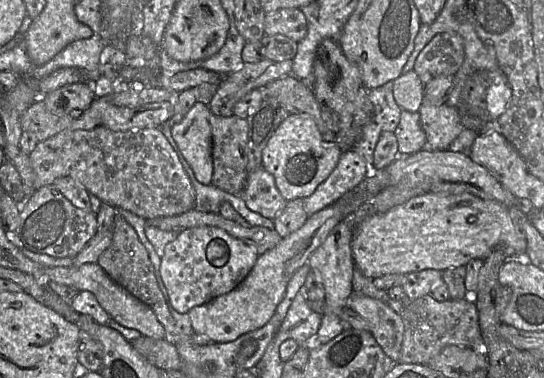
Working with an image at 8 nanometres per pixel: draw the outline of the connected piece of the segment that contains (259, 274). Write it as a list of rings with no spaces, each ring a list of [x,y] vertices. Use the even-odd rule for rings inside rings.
[[[339,200],[308,217],[300,229],[259,255],[249,274],[235,289],[190,309],[188,315],[194,332],[207,335],[215,343],[227,343],[264,326],[282,301],[293,274],[307,263],[312,253],[347,216],[351,201]]]

